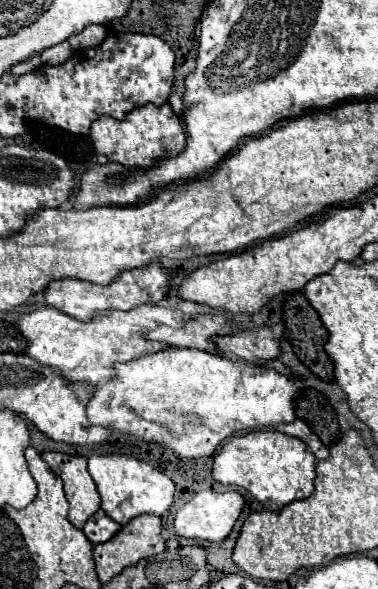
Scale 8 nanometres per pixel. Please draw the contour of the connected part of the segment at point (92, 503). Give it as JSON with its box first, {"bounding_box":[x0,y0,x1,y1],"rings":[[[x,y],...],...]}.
{"bounding_box":[42,452,100,528],"rings":[[[44,452],[42,458],[50,466],[50,470],[64,482],[64,492],[70,504],[68,520],[76,528],[84,528],[86,520],[100,508],[98,490],[92,476],[88,474],[86,458],[68,456],[62,452]]]}

